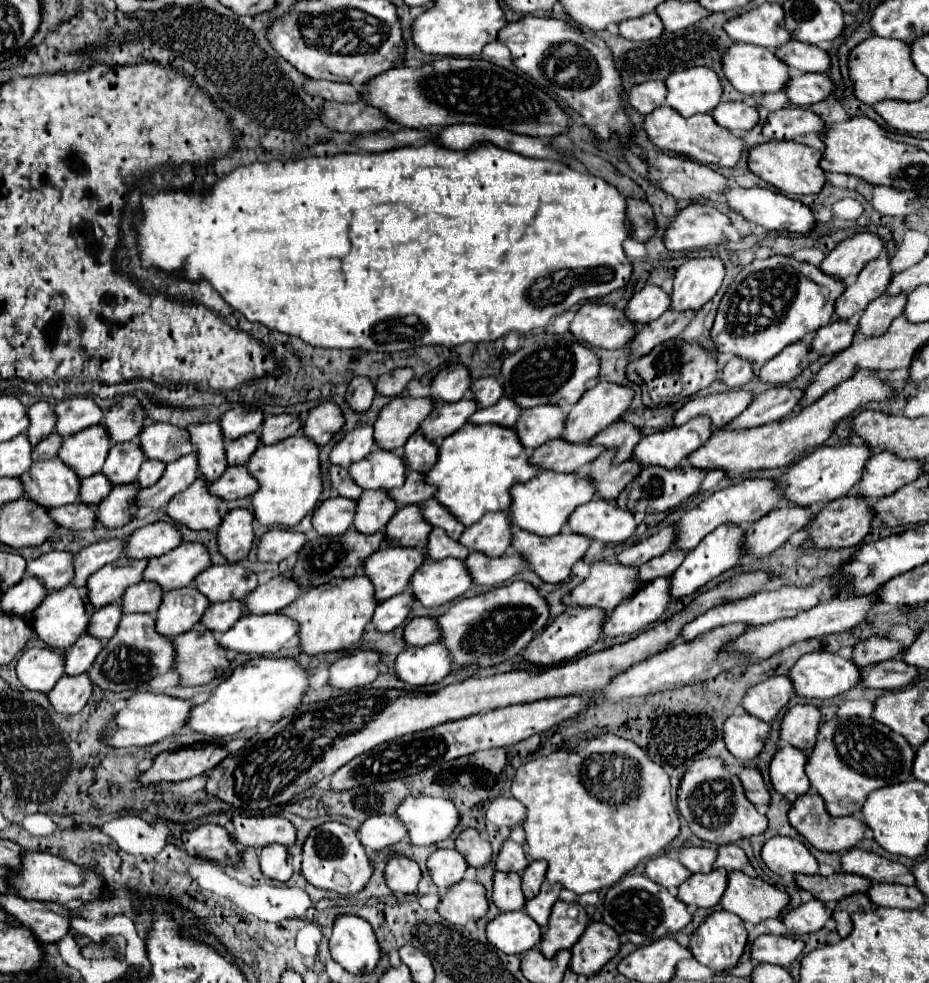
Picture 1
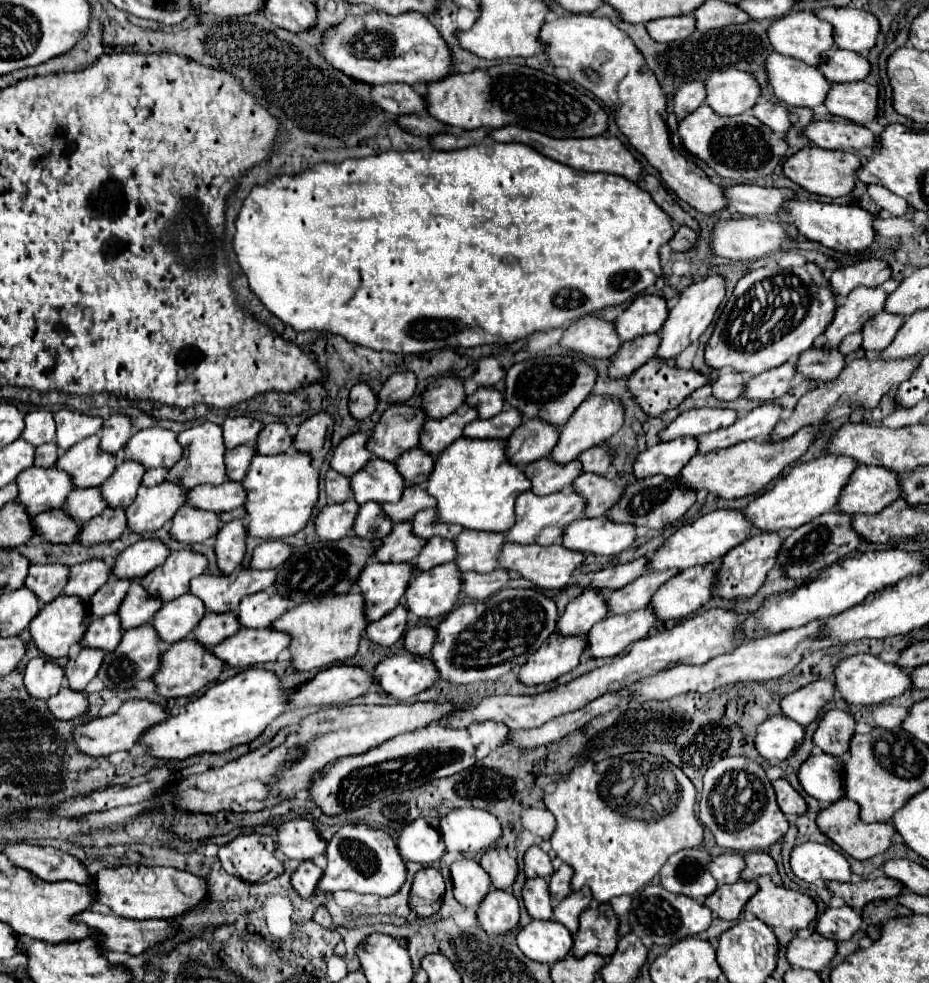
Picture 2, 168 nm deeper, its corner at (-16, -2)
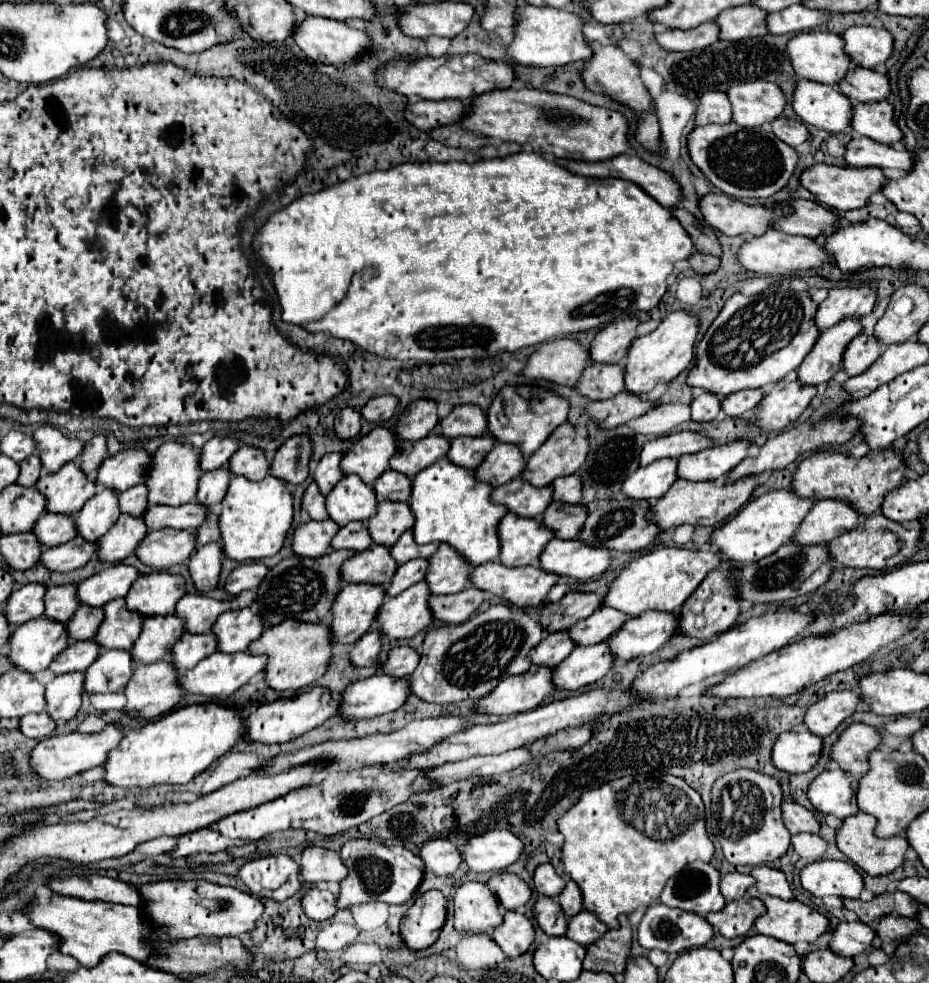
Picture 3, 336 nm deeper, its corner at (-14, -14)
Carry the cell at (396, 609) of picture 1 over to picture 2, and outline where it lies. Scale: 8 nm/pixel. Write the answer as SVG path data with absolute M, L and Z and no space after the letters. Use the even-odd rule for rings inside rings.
M400 604L398 608L394 608L384 618L380 618L376 622L370 622L366 634L376 644L392 646L404 636L406 628L408 628L408 608L404 604Z

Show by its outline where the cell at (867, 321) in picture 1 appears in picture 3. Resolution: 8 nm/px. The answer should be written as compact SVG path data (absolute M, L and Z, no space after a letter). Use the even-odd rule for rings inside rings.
M858 334L844 350L842 368L846 370L848 376L858 376L876 362L880 352L882 352L882 346L880 346L880 342L876 338Z

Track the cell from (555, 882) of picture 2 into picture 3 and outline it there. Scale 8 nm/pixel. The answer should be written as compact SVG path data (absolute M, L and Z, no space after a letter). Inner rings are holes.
M568 880L564 892L558 896L558 902L560 902L566 916L574 916L574 914L578 914L578 910L584 910L582 892L580 892L578 884L572 882L572 880Z

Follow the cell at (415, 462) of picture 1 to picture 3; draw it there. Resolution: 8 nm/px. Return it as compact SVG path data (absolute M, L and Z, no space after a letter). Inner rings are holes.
M394 470L384 472L374 482L374 492L378 498L392 500L392 502L406 502L410 498L410 480L402 474L394 474Z

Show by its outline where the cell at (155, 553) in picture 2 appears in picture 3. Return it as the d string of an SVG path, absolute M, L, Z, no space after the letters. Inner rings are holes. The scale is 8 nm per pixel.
M114 564L106 570L82 580L78 584L76 596L82 606L102 608L106 602L114 598L124 598L130 584L138 578L136 568L126 564Z

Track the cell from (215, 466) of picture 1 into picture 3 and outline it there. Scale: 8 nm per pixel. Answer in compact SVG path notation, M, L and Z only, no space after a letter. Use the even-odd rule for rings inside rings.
M164 442L154 454L146 472L146 488L148 488L148 506L168 504L180 506L186 502L194 502L196 488L202 472L198 470L198 452L190 444L180 442Z

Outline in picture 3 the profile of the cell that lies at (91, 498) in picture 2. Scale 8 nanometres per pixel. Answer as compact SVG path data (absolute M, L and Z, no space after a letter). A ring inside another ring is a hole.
M50 512L42 514L36 520L36 524L32 526L32 534L46 548L66 544L68 540L74 538L74 530L70 530L70 516L66 516L66 514L50 514Z

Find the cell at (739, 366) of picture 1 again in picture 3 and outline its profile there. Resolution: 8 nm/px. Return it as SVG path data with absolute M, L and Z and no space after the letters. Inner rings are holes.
M704 392L704 394L700 394L698 398L692 400L690 408L692 408L692 416L690 418L694 422L710 422L720 412L720 400L714 398L714 394Z

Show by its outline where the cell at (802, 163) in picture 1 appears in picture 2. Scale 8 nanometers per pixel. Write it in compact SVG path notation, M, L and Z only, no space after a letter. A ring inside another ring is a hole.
M810 146L810 148L802 148L796 154L792 154L784 162L782 170L784 170L786 178L796 182L798 186L808 190L810 194L838 198L838 196L846 196L846 194L852 192L858 168L860 168L860 158L856 154L852 154L852 152L846 152L846 150L824 150L824 148Z

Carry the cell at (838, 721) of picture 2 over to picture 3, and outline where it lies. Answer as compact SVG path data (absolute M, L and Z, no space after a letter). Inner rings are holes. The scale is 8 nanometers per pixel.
M852 724L840 736L832 748L832 760L840 764L842 770L850 772L854 778L862 778L868 772L868 756L880 746L880 732L866 724Z

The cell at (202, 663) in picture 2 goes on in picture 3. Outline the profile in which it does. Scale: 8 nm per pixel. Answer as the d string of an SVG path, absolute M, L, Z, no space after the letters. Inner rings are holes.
M156 662L150 666L136 666L122 694L126 696L124 714L130 718L158 718L168 714L182 696L174 686L174 666L170 662Z

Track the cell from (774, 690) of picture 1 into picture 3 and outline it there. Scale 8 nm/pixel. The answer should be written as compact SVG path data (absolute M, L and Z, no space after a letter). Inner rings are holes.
M842 690L842 692L830 692L822 700L818 700L810 710L806 712L804 724L810 732L818 736L832 734L846 718L850 718L856 712L856 706L862 702L858 692Z

